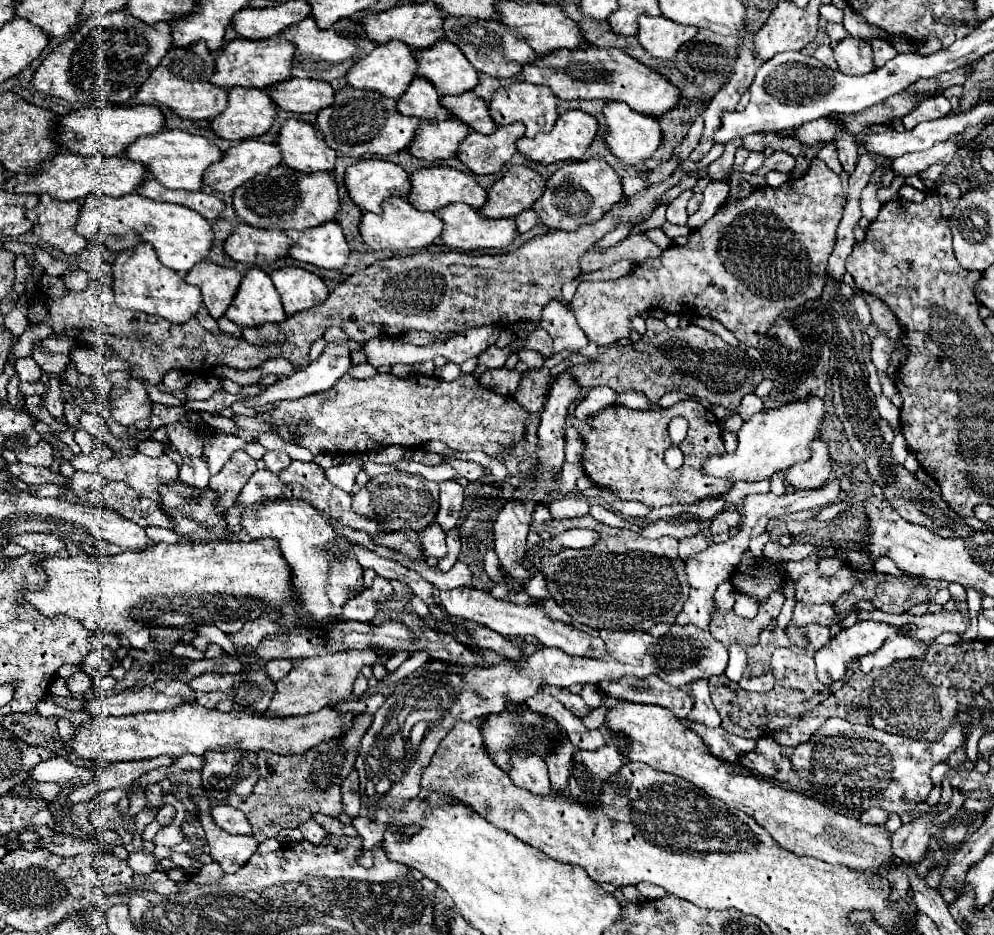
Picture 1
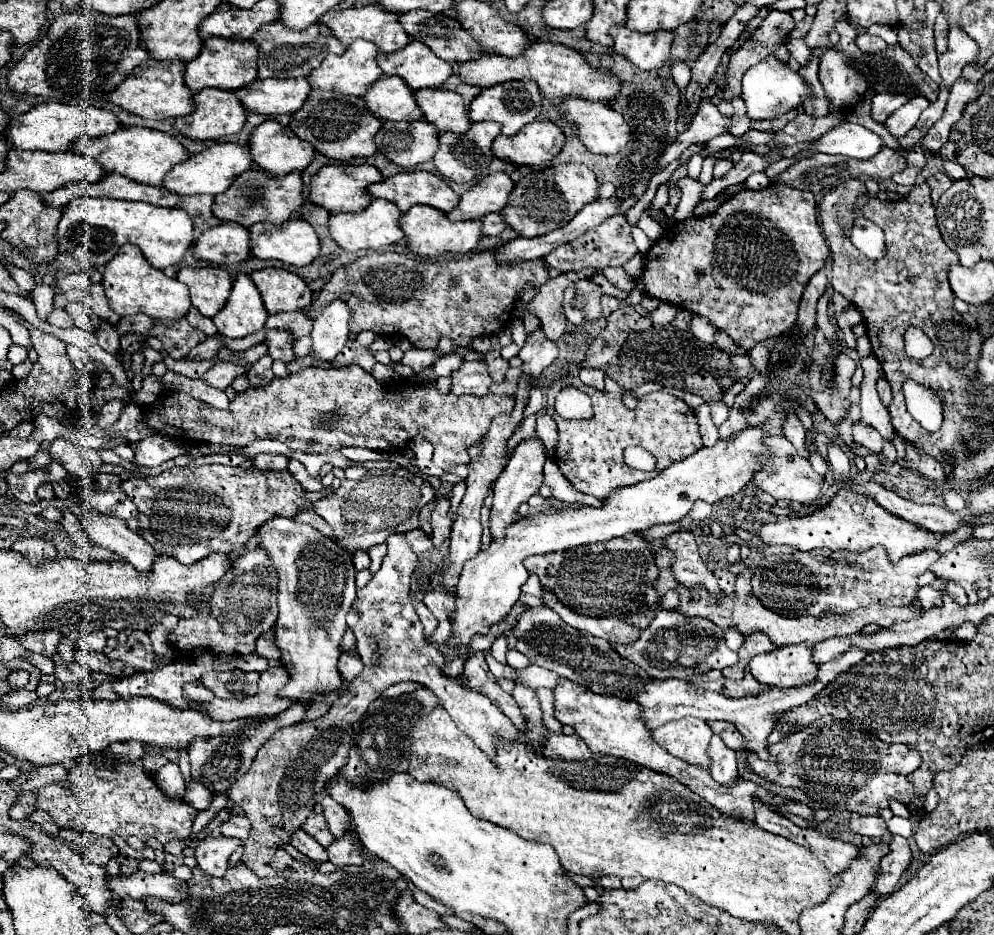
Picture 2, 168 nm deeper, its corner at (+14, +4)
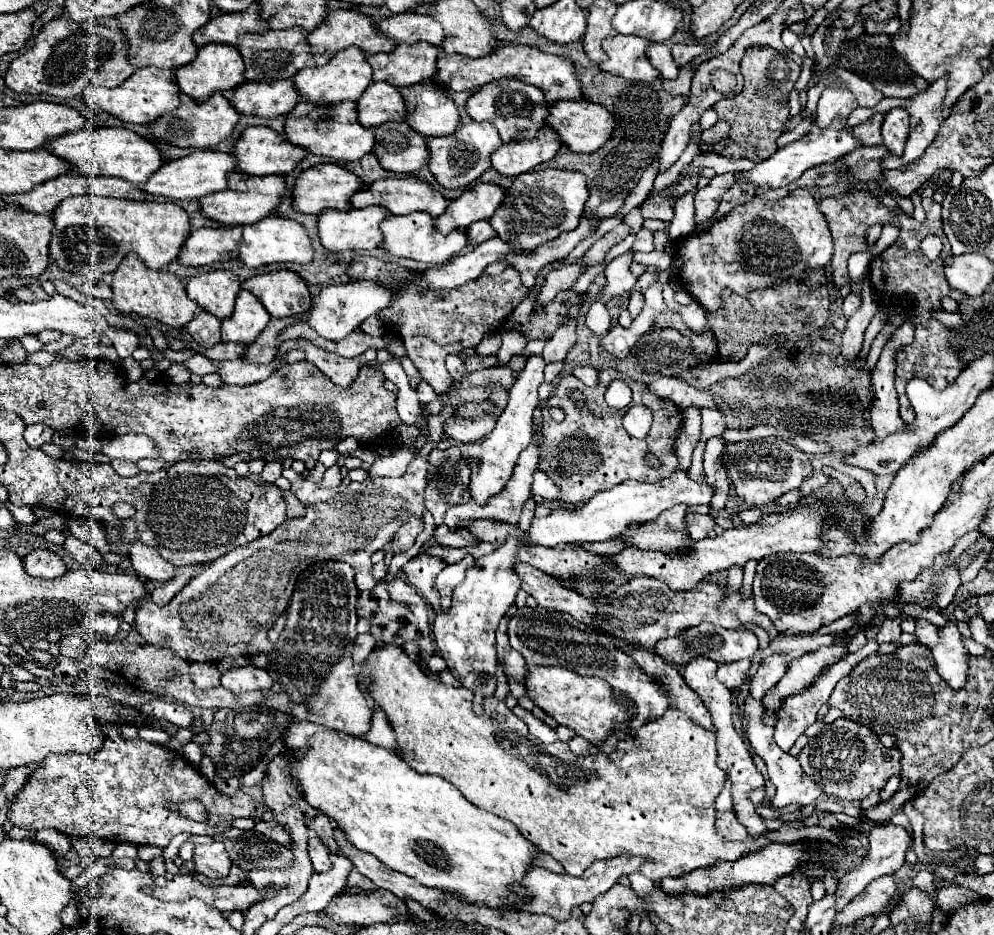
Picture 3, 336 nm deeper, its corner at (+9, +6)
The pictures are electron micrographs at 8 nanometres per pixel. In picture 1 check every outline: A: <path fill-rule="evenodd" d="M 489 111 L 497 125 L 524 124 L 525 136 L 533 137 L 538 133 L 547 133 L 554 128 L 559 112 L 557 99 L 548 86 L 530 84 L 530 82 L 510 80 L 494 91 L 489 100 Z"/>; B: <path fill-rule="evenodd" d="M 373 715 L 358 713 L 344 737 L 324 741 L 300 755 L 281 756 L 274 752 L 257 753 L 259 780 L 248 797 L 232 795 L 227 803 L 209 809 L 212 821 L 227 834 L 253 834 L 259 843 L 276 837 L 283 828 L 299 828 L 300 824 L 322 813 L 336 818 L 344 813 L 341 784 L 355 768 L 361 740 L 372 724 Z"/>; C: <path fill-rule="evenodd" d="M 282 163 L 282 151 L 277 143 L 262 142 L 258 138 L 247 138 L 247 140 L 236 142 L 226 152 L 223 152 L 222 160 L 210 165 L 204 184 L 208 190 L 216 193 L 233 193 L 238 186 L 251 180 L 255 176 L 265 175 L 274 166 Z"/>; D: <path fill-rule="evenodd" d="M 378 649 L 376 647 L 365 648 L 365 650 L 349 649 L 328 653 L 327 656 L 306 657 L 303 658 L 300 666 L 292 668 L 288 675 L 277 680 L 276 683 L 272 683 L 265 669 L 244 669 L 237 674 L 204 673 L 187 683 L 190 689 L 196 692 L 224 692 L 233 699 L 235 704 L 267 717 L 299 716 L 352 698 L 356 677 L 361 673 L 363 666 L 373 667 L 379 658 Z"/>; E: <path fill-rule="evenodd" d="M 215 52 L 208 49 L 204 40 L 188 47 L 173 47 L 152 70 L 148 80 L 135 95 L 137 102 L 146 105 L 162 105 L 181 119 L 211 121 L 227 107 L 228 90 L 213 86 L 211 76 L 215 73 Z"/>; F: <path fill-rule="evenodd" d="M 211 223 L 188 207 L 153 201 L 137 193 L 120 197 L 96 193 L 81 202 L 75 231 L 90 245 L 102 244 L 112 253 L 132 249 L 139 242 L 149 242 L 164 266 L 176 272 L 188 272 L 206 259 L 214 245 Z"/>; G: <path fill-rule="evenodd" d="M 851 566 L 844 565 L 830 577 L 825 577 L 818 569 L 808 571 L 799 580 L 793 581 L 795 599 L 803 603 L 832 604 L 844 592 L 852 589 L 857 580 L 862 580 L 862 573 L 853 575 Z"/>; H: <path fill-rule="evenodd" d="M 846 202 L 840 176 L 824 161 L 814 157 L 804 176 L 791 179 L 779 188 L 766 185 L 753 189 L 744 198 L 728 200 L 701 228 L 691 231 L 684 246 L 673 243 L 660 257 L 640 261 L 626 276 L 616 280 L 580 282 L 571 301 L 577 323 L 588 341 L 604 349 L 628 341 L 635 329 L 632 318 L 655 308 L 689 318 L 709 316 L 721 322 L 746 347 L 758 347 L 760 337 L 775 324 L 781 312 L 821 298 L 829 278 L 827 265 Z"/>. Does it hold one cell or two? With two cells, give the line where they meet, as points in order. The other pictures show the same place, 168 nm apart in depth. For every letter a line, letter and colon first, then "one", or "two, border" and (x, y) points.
A: one
B: two, border (227, 804), (232, 805), (243, 813), (253, 833)
C: one
D: two, border (275, 683), (275, 690), (264, 713)
E: one
F: one
G: one
H: one

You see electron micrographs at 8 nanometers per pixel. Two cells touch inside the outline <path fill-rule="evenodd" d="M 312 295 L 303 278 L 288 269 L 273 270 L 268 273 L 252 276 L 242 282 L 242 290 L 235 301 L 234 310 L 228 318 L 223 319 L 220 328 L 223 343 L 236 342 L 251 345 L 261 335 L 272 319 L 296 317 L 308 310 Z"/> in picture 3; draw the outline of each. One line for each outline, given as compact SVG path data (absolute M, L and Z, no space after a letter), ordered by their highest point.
M288 269L252 276L242 282L242 289L259 298L272 319L296 317L308 310L312 302L307 283Z
M242 289L237 296L232 314L222 321L221 341L251 345L271 320L259 298L249 290Z

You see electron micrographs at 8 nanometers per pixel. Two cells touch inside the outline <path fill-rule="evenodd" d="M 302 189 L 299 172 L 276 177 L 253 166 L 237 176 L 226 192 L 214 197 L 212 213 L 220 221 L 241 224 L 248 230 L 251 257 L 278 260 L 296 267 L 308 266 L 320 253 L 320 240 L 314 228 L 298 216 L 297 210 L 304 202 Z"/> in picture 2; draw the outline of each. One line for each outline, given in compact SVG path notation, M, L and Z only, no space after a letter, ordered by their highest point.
M253 166L237 176L226 192L214 197L212 213L220 221L241 224L246 229L257 223L282 224L286 220L298 216L297 210L304 202L304 198L301 196L302 189L302 177L299 172L276 177Z
M299 216L286 220L285 223L257 223L247 229L250 234L251 257L260 260L278 260L288 265L304 267L317 259L320 253L320 240L314 228Z

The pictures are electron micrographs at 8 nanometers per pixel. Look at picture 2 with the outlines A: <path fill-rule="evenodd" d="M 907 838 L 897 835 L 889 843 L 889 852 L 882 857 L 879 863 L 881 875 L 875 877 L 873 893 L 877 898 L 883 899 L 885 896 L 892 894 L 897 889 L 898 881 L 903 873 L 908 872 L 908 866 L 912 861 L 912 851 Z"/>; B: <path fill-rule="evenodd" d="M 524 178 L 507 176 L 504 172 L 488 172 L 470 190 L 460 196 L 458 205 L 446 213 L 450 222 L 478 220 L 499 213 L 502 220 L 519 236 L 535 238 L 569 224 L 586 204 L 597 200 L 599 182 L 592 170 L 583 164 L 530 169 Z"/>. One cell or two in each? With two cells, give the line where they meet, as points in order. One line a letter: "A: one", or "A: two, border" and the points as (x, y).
A: one
B: two, border (515, 180), (513, 188), (509, 192), (505, 205), (500, 212)

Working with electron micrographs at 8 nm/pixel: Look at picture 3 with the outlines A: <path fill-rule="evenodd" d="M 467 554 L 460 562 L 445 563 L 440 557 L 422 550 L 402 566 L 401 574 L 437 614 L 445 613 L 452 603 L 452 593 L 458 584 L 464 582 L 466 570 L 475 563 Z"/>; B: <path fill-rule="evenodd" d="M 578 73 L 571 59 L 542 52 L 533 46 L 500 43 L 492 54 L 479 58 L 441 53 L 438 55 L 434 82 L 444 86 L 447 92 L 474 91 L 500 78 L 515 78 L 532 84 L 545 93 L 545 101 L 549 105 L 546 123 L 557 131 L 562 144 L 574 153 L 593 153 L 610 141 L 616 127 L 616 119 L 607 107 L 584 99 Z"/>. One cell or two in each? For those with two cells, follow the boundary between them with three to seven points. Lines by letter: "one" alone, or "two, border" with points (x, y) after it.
A: two, border (447, 565), (435, 578), (435, 589), (439, 594), (441, 611)
B: two, border (584, 99), (560, 99), (554, 101), (549, 106)

